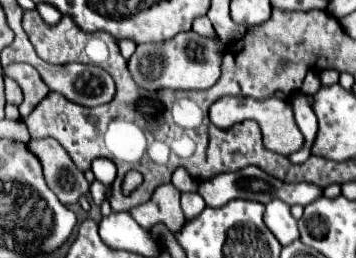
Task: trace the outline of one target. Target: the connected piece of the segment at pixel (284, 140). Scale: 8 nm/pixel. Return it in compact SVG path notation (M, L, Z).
M225 97L225 99L215 101L213 107L211 107L211 123L221 127L221 129L229 129L231 125L241 123L245 119L255 119L261 125L263 143L271 151L277 151L281 155L291 155L303 145L303 135L301 135L301 131L297 131L293 107L291 107L291 103L287 103L283 99L277 99L277 97L267 97L267 99Z

